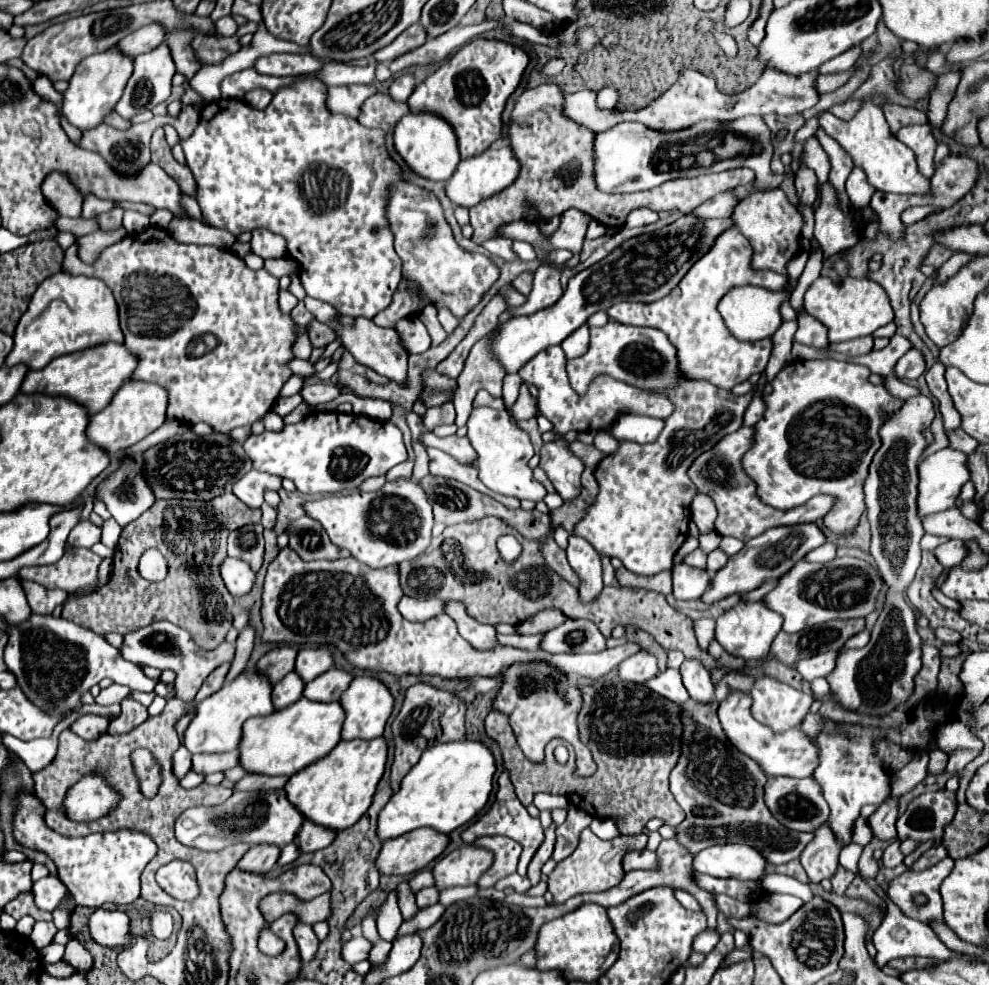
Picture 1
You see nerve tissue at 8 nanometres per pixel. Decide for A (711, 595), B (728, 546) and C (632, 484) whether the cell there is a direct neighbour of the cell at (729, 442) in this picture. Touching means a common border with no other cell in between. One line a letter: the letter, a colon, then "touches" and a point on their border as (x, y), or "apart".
A: touches (777, 526)
B: touches (735, 537)
C: touches (704, 452)

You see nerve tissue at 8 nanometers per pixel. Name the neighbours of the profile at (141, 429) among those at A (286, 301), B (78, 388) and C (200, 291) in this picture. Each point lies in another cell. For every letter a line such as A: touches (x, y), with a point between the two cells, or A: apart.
A: apart
B: touches (111, 398)
C: touches (156, 384)

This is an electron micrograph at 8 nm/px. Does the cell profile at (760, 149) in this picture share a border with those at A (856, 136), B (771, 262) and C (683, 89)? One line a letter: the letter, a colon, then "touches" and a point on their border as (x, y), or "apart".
A: apart
B: touches (771, 188)
C: touches (678, 130)

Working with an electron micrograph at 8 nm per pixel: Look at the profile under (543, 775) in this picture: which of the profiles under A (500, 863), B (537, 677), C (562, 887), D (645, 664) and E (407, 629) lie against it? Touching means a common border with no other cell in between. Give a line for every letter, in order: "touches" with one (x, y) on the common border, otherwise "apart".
A: apart
B: touches (583, 740)
C: touches (631, 834)
D: touches (628, 681)
E: touches (604, 675)

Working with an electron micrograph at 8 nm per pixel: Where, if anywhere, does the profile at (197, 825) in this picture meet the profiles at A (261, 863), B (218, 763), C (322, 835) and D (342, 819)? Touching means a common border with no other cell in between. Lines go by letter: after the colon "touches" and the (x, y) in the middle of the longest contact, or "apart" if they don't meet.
A: touches (266, 844)
B: apart
C: touches (297, 830)
D: touches (293, 804)

